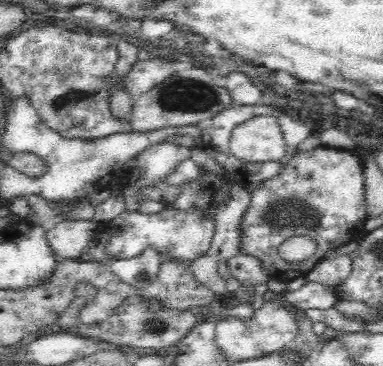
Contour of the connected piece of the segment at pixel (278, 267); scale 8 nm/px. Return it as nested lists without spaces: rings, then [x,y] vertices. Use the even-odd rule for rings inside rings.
[[[318,147],[310,151],[297,152],[282,168],[282,173],[270,181],[261,183],[251,191],[251,204],[244,214],[241,233],[243,233],[241,253],[253,255],[269,271],[272,279],[287,284],[296,277],[306,276],[312,268],[324,259],[336,246],[361,239],[366,234],[367,214],[366,190],[363,159],[356,150]],[[297,235],[307,235],[317,241],[315,255],[304,261],[286,261],[279,254],[283,241]]]

